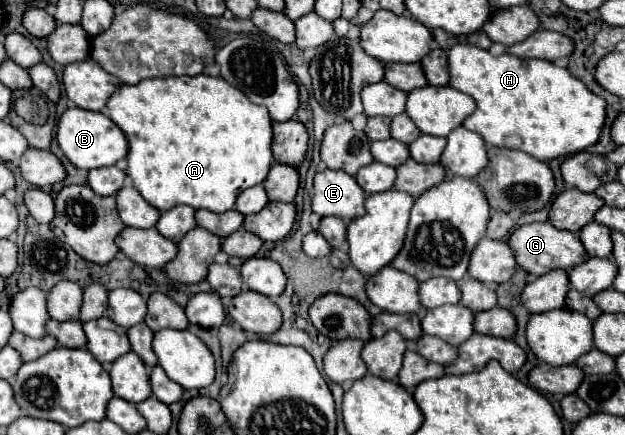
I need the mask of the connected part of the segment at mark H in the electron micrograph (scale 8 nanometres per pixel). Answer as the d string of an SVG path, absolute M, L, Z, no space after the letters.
M455 44L445 52L449 62L449 86L469 94L477 104L475 112L465 118L463 126L477 132L489 146L517 148L541 162L549 162L557 156L583 152L599 140L605 122L605 100L589 92L567 68L553 66L547 60L521 60L511 54L493 56L471 44Z

